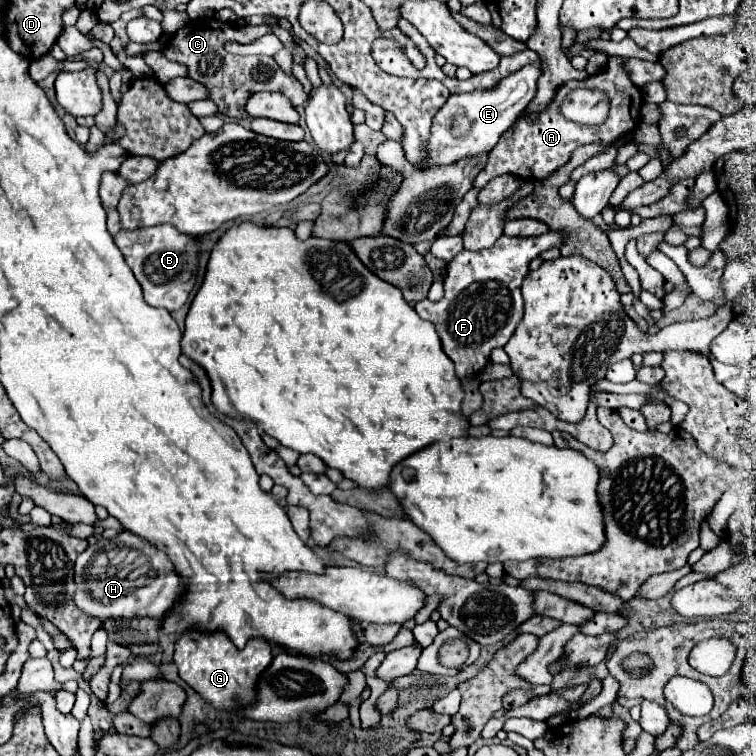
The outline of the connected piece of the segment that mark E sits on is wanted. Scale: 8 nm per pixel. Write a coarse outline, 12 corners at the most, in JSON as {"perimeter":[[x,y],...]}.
{"perimeter":[[541,61],[495,89],[451,95],[429,165],[487,155],[537,91]]}

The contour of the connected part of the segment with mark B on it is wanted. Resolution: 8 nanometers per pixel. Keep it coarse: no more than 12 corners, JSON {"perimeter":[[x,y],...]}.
{"perimeter":[[173,225],[119,231],[115,243],[151,307],[183,307],[197,241]]}

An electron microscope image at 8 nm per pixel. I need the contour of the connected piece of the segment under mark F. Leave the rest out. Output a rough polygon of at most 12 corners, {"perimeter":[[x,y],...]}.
{"perimeter":[[565,231],[501,237],[447,265],[419,301],[459,379],[477,375],[523,317],[529,263]]}

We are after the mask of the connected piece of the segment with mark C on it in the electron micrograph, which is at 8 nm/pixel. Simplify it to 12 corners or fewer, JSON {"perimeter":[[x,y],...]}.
{"perimeter":[[189,21],[163,53],[209,87],[219,113],[247,117],[257,91],[295,107],[309,97],[271,57],[237,57],[271,25]]}

